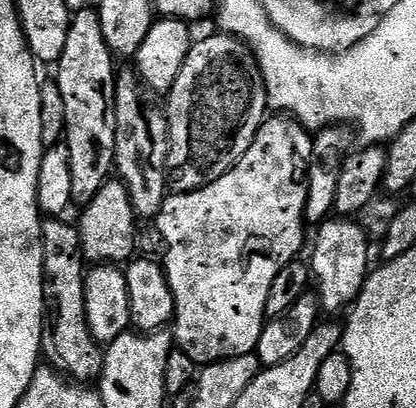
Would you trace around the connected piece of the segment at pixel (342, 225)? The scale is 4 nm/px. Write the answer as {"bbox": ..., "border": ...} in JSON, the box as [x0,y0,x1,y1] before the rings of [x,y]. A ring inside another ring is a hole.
{"bbox":[309,217,372,317],"border":[[[328,217],[318,224],[315,248],[311,251],[309,266],[314,282],[319,282],[317,298],[319,306],[328,316],[335,317],[338,311],[346,312],[359,298],[367,276],[372,270],[372,240],[365,233],[362,222],[351,217]]]}

